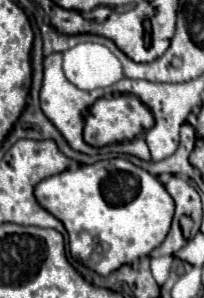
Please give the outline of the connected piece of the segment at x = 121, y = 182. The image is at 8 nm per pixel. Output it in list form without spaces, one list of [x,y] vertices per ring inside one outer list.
[[[124,158],[82,164],[76,170],[64,170],[56,176],[48,176],[36,186],[36,198],[66,226],[70,254],[74,260],[86,262],[94,252],[100,252],[100,276],[108,276],[122,264],[132,264],[148,256],[166,238],[174,216],[174,200],[162,186],[162,182]]]

